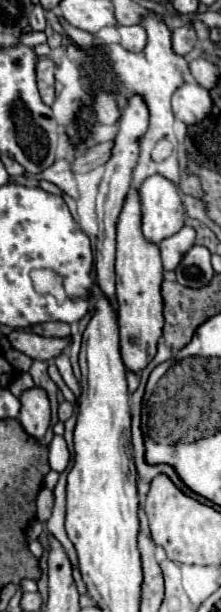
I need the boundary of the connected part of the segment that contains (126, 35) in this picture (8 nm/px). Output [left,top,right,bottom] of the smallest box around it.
[119,26,147,52]

